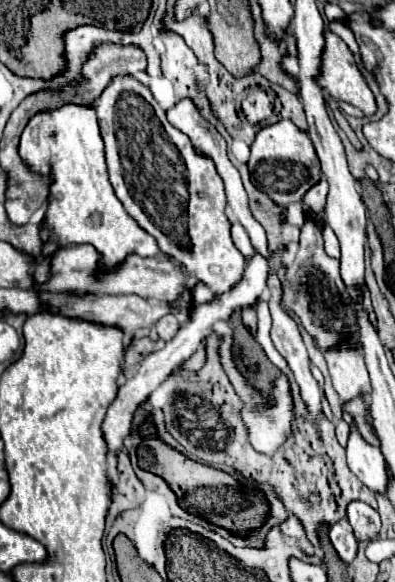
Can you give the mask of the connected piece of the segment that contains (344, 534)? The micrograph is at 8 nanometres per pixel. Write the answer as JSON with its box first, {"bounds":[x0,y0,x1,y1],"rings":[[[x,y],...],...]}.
{"bounds":[329,519,357,563],"rings":[[[341,519],[341,523],[333,523],[333,527],[329,527],[329,539],[345,563],[351,563],[355,559],[357,539],[353,537],[353,529],[349,527],[347,519]]]}

